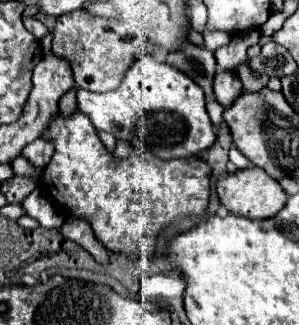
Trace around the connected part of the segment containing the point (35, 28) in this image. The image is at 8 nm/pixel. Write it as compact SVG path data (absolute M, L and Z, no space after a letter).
M28 16L28 18L24 18L24 26L32 32L32 34L36 34L38 38L44 38L44 34L48 34L50 30L38 20L38 18L34 18L34 16Z

